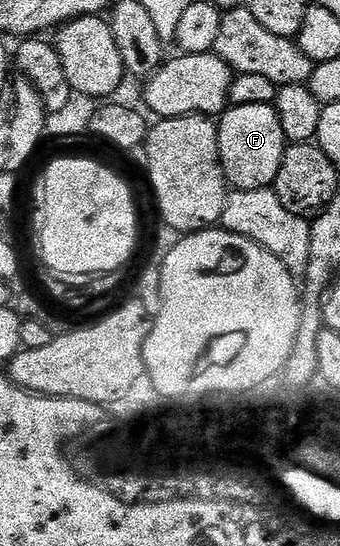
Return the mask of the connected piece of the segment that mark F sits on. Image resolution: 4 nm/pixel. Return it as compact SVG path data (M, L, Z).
M275 104L232 105L219 114L218 143L224 178L233 190L254 191L275 186L278 167L282 167L286 142L282 123L278 123Z

